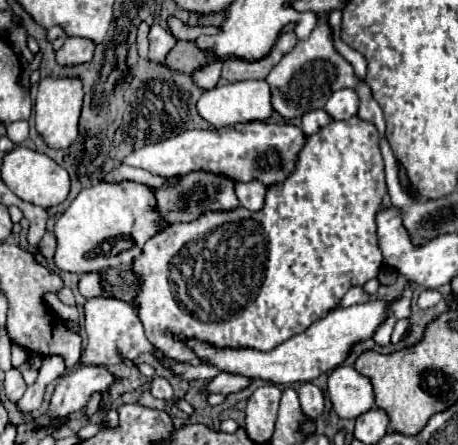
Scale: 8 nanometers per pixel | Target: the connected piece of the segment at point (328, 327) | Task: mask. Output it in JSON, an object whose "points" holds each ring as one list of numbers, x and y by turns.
{"points":[[369,300,365,304,355,304,349,308,335,308,325,318,313,322,305,332,291,336,271,352,259,352,255,348,217,348,201,340,187,340,185,346,193,350,203,362,221,368,221,372,241,374,245,378,261,378,273,384,289,386,295,382,311,382,319,374,341,366,351,346,359,340,373,336,373,332,385,320,385,316,387,304,381,300]]}

